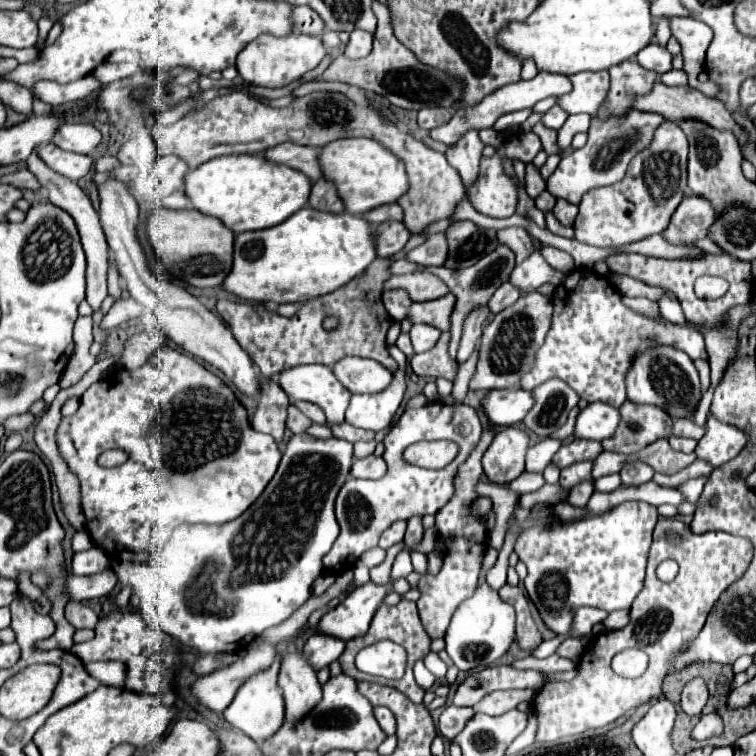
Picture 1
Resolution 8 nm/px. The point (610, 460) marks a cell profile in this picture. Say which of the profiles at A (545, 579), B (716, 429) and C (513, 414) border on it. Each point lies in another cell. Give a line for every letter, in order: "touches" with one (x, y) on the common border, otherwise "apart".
A: apart
B: apart
C: apart

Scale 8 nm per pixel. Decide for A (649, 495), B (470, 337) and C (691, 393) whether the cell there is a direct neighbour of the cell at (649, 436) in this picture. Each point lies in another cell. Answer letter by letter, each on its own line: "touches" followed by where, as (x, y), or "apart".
A: apart
B: apart
C: touches (653, 406)

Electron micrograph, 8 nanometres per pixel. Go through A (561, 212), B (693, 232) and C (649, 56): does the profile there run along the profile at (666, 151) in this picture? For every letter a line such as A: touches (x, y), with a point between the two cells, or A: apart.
A: touches (576, 215)
B: touches (674, 212)
C: apart

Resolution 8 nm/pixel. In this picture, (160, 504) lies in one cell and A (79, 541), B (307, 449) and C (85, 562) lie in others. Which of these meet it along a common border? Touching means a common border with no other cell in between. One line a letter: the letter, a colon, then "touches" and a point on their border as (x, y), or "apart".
A: touches (89, 536)
B: touches (243, 511)
C: touches (103, 550)

